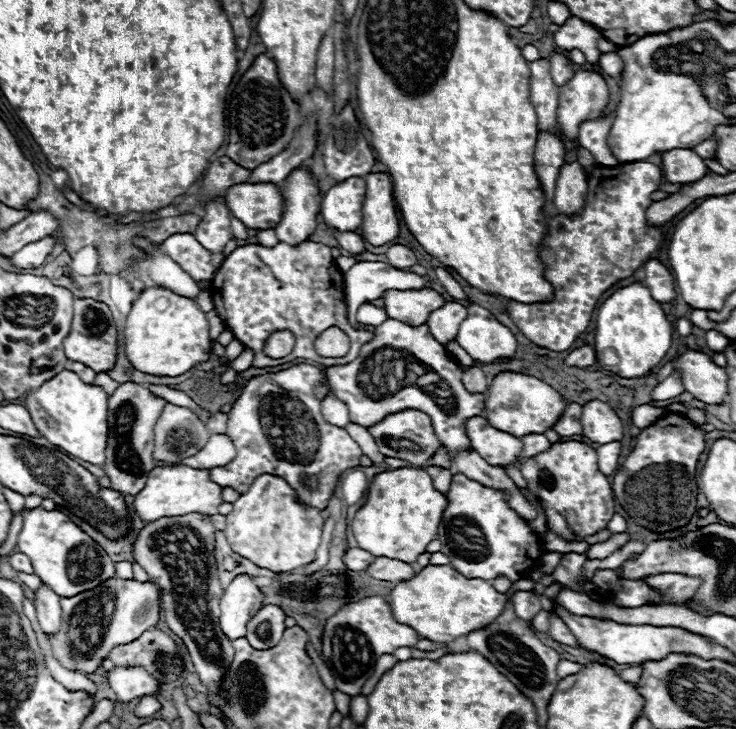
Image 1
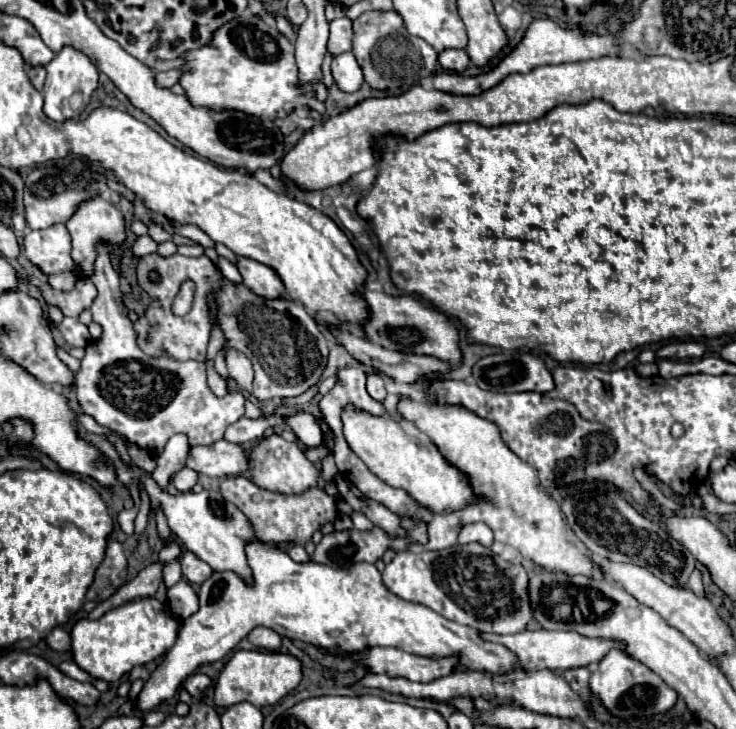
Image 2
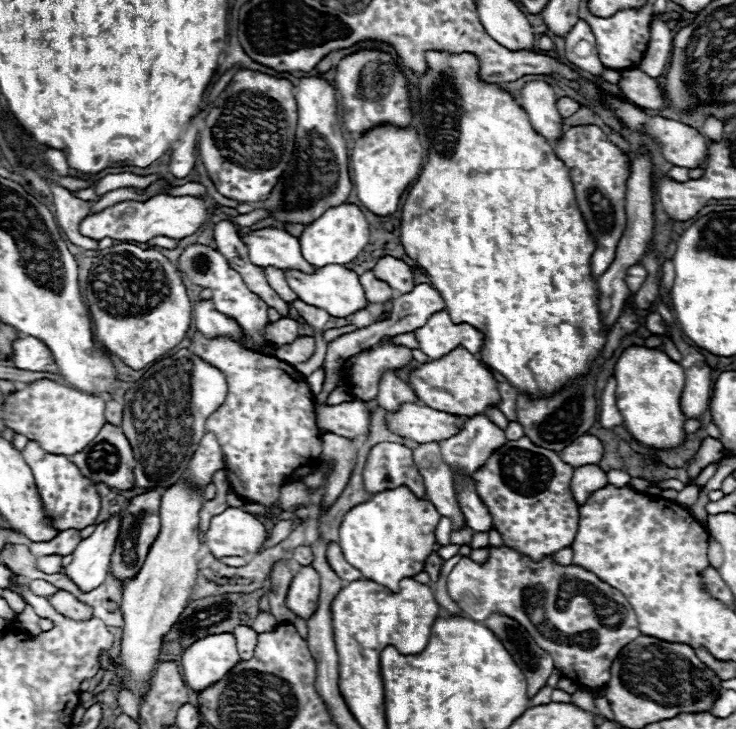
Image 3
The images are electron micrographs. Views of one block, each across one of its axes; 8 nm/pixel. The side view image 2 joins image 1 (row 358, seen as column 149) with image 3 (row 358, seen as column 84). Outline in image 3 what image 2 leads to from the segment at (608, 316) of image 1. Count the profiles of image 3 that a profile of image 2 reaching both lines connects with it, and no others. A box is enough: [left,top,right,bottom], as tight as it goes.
[614,346,686,450]

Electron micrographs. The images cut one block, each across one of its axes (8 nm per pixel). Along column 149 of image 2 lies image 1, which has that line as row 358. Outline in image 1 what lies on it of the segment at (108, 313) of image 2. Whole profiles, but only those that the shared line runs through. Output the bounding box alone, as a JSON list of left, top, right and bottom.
[326,318,484,452]

